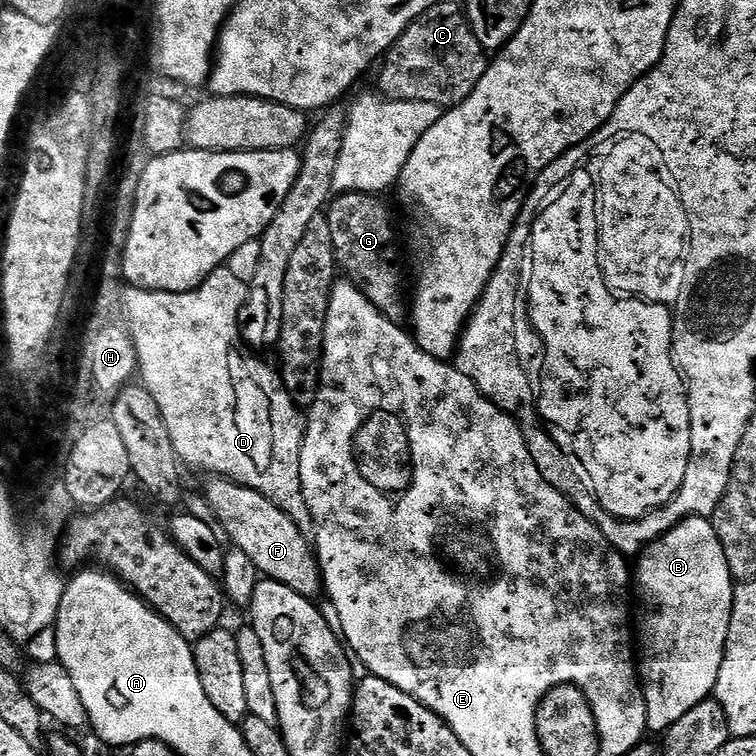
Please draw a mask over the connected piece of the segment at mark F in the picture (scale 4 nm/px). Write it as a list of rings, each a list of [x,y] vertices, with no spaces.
[[[212,478],[209,481],[202,488],[202,493],[213,508],[218,522],[225,528],[231,547],[242,550],[242,554],[246,554],[246,558],[254,562],[261,577],[276,580],[282,586],[290,586],[290,590],[309,598],[320,594],[320,562],[309,537],[300,532],[298,526],[294,526],[292,519],[278,510],[274,502],[258,494],[258,490],[243,488],[241,484],[223,478]]]

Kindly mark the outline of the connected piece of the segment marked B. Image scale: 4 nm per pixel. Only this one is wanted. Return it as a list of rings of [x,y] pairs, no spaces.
[[[687,516],[679,520],[662,538],[653,540],[635,561],[634,592],[636,588],[640,609],[634,612],[634,632],[638,637],[638,671],[648,711],[648,728],[652,732],[667,732],[686,710],[694,710],[698,702],[715,693],[726,634],[730,630],[733,587],[722,542],[718,542],[718,534],[707,516]]]

